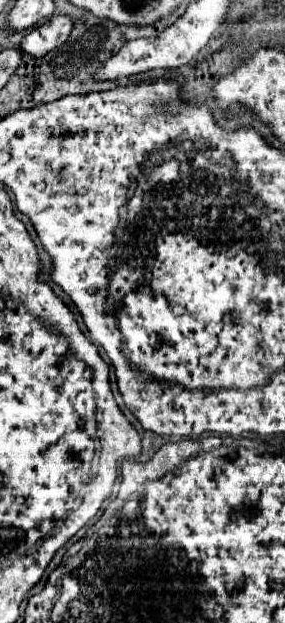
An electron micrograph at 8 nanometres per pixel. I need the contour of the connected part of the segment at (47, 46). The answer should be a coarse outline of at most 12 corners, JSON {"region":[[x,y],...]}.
{"region":[[70,16],[32,28],[20,50],[34,60],[62,46],[72,32]]}

